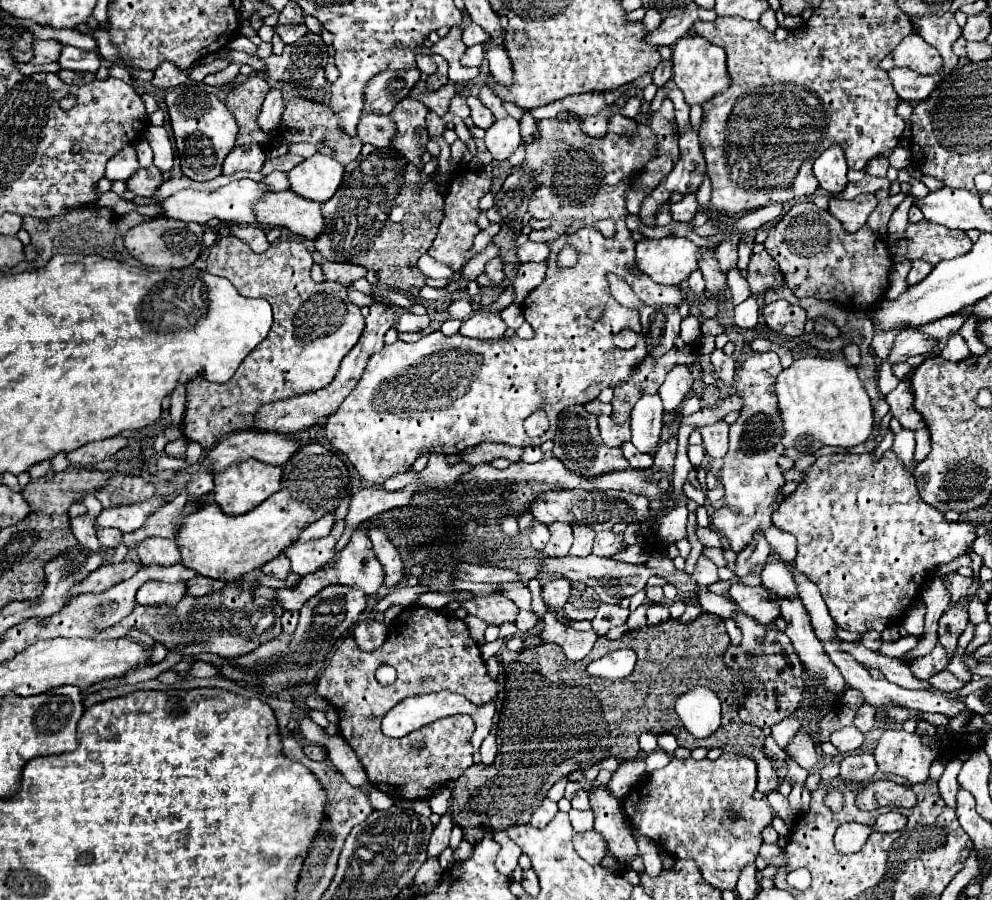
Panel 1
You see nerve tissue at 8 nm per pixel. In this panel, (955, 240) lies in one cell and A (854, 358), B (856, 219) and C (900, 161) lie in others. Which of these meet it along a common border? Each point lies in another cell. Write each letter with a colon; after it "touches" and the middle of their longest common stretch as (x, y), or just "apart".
A: apart
B: apart
C: apart

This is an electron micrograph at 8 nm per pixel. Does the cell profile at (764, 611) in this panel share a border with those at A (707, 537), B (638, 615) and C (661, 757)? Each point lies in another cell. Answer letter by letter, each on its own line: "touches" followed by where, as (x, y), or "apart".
A: apart
B: apart
C: apart

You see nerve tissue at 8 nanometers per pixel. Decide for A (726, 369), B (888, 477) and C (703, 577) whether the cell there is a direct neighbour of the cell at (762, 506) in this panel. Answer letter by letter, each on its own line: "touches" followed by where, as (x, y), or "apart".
A: touches (734, 375)
B: touches (776, 509)
C: apart

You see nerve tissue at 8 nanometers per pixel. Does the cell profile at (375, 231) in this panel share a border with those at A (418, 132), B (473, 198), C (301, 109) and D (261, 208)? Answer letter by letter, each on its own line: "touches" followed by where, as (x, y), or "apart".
A: touches (405, 157)
B: touches (438, 225)
C: touches (356, 157)
D: touches (324, 223)

